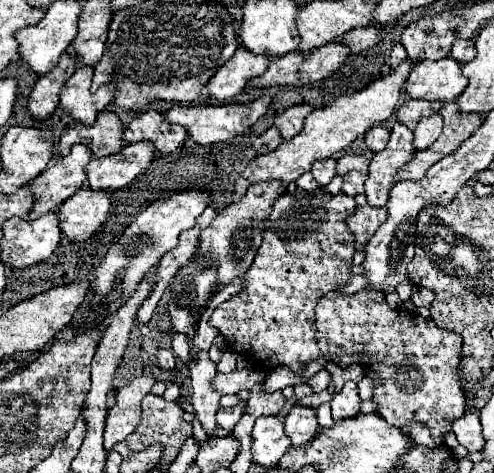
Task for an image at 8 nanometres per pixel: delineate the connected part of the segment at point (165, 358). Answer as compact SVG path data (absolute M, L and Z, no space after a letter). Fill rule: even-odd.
M164 347L158 349L157 361L158 366L163 369L174 369L176 367L176 359L172 355L172 351L170 349L164 349Z

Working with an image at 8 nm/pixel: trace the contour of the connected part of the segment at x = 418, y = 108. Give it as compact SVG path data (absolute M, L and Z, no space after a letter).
M408 99L398 111L396 111L396 119L400 123L404 123L408 129L414 129L420 117L432 115L436 111L440 111L442 101L420 101L420 99Z

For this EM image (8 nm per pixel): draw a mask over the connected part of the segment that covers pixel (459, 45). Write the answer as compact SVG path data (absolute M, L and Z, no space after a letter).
M472 39L456 41L452 45L452 51L450 51L450 57L456 59L458 63L468 63L468 61L474 59L474 55L476 55L476 49L474 49L474 41Z

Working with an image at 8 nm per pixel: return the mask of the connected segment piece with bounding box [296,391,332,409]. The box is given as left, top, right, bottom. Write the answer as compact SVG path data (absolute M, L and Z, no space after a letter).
M322 391L322 393L314 393L314 395L310 395L310 397L298 399L296 403L298 403L298 405L306 405L306 407L316 409L316 407L320 407L322 403L326 403L326 401L330 401L330 399L332 399L332 393L330 393L330 391Z

